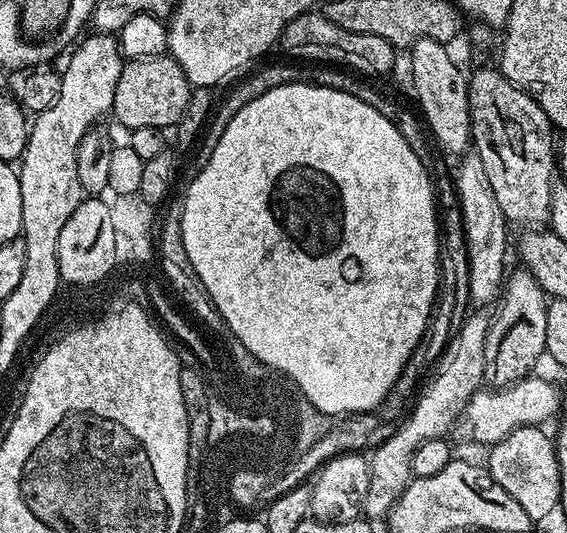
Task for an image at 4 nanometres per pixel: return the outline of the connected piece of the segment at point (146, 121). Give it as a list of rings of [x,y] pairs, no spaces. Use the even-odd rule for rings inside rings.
[[[168,54],[163,56],[151,56],[145,60],[128,60],[124,65],[122,74],[118,78],[118,86],[114,86],[114,102],[112,103],[111,115],[118,123],[128,128],[141,128],[142,126],[154,126],[161,130],[179,125],[180,119],[190,107],[190,101],[194,88],[179,62],[172,59]]]

